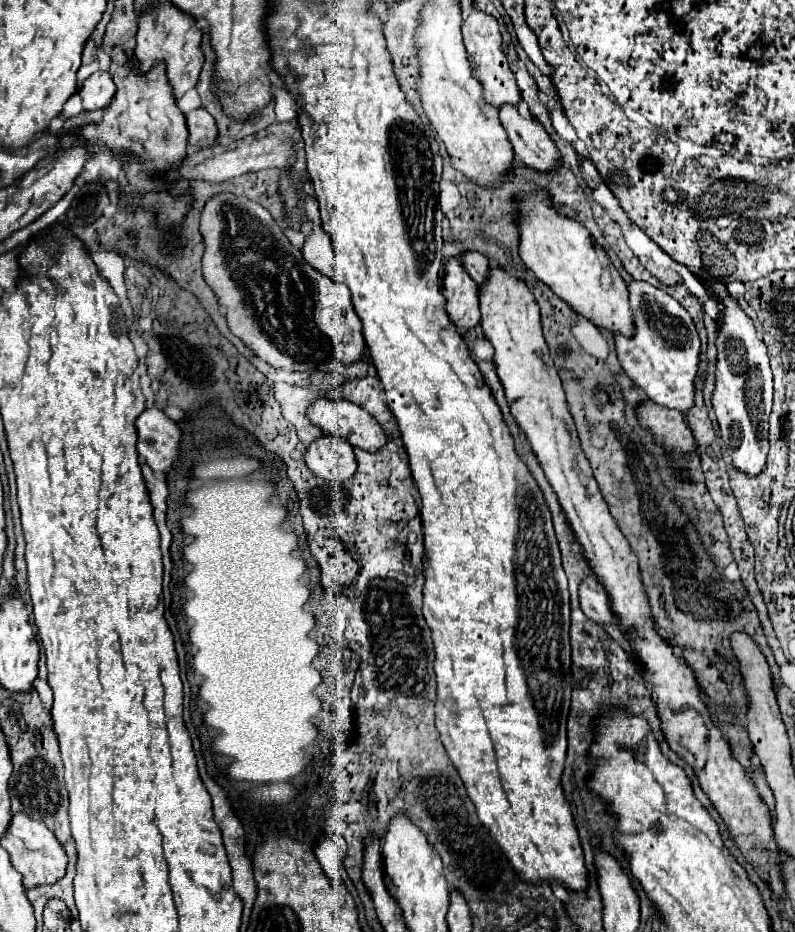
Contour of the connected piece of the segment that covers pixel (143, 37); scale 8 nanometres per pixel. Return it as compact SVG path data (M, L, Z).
M153 3L139 15L139 31L137 31L137 47L135 57L139 57L139 67L151 69L151 65L157 65L157 61L167 63L167 77L171 81L171 87L175 91L175 97L179 99L185 91L193 89L199 79L199 71L203 67L203 51L201 51L201 29L195 27L195 17L189 13L183 13L173 3Z

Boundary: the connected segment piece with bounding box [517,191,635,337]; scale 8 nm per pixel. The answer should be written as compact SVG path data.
M535 191L529 197L521 201L521 213L519 213L519 255L527 269L535 273L535 277L559 297L563 299L577 315L591 321L595 327L609 331L611 335L623 335L633 337L635 325L633 325L633 313L629 305L629 293L627 283L619 275L619 271L609 261L611 271L603 271L605 255L601 257L601 251L597 253L595 239L591 233L573 219L557 215L557 211L551 207L549 197L545 191Z

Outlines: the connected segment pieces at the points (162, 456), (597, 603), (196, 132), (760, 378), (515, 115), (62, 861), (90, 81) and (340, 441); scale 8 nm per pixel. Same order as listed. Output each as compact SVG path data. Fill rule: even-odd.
M151 407L145 409L145 413L135 419L137 427L137 453L147 461L147 465L159 473L165 475L177 455L179 455L179 441L181 431L177 423L163 415L161 409Z
M587 577L587 579L581 581L581 585L579 585L579 603L581 603L583 613L585 613L591 621L617 625L615 615L613 615L611 609L609 609L607 593L601 589L601 585L599 585L593 577Z
M203 107L187 113L185 117L187 117L187 129L189 129L187 143L191 149L203 149L217 143L215 119Z
M709 283L713 295L725 305L725 321L719 327L717 345L717 383L713 395L713 409L719 421L723 447L731 459L731 465L751 477L763 471L769 453L769 413L773 401L773 377L769 369L769 357L765 343L757 337L753 321L739 309L737 301L729 297L723 283Z
M503 105L499 117L515 147L515 155L529 169L537 173L553 173L557 169L561 155L537 119L521 117L513 105Z
M15 813L13 821L7 829L7 835L3 837L3 847L9 851L13 867L23 875L25 889L39 887L39 885L51 885L57 879L61 879L67 871L67 853L59 839L47 829L47 825L29 819L23 813Z
M95 71L91 77L85 79L79 95L85 111L101 111L109 107L111 97L115 95L115 83L111 81L109 73Z
M323 435L305 453L307 467L325 481L347 481L357 469L353 447L345 437Z

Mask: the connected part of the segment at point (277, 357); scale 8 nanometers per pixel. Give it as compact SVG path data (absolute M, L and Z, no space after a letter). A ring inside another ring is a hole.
M219 193L213 195L203 207L199 231L205 241L203 277L219 297L221 307L225 307L225 317L233 335L243 339L243 343L259 359L277 369L307 373L331 373L339 365L347 367L363 359L365 341L361 333L361 321L351 305L347 285L337 285L329 277L315 271L303 259L301 249L289 243L287 235L267 209L247 197Z

